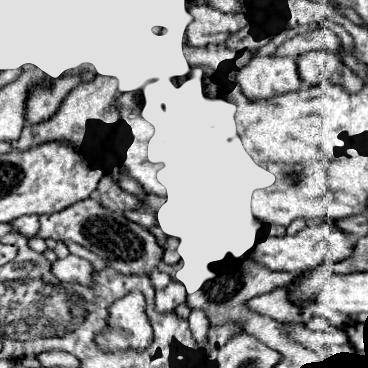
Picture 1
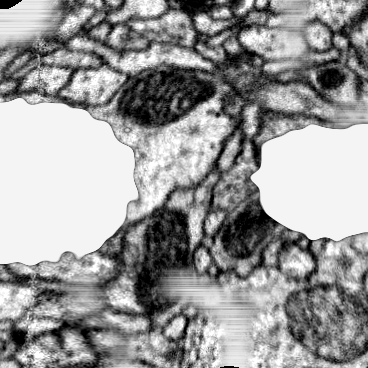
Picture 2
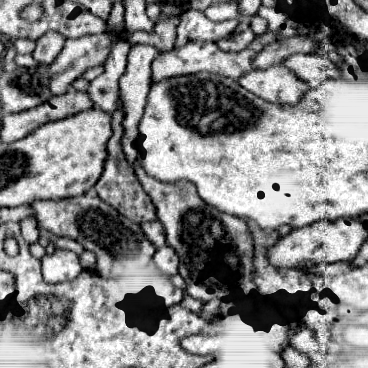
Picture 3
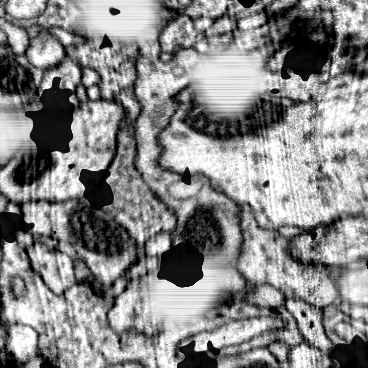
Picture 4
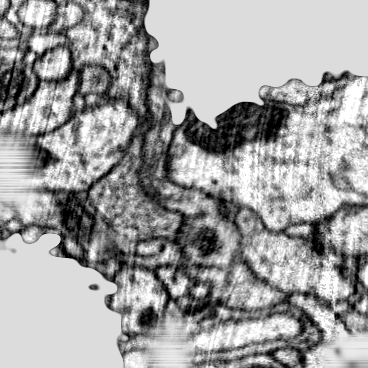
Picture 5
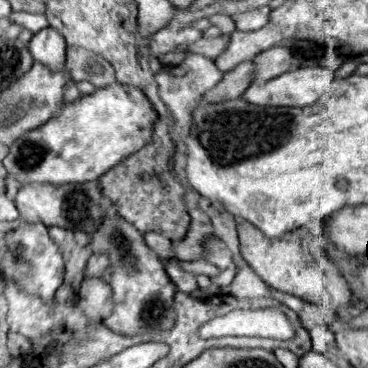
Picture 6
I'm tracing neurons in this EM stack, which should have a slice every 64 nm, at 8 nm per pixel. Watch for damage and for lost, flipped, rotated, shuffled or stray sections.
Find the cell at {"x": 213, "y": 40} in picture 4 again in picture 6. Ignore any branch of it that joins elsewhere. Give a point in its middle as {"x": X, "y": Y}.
{"x": 210, "y": 48}

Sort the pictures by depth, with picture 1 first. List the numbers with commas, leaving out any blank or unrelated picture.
1, 2, 3, 4, 5, 6

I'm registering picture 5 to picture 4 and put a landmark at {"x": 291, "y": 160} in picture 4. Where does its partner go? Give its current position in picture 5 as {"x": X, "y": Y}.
{"x": 294, "y": 160}

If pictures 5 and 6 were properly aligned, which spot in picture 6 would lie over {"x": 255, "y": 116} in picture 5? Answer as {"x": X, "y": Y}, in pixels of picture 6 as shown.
{"x": 255, "y": 127}

